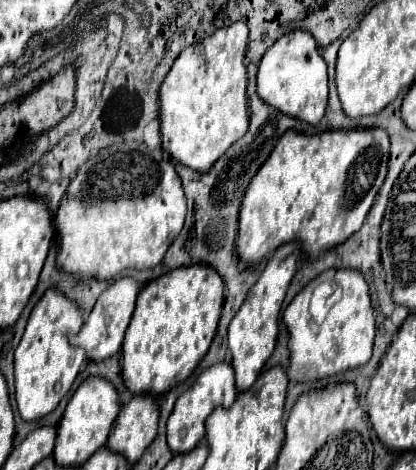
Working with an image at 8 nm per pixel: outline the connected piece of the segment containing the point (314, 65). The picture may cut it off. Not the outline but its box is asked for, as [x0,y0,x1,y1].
[257,31,327,125]

